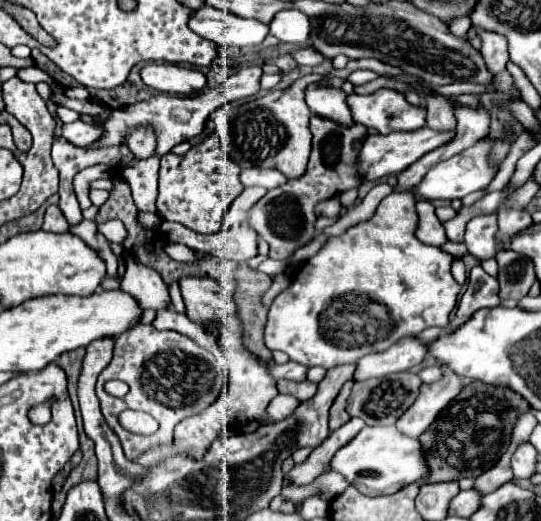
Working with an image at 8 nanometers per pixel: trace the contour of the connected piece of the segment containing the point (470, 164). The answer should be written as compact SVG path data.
M492 139L490 141L478 141L474 147L466 149L462 155L454 155L454 157L438 163L438 165L434 165L434 169L430 169L430 173L426 173L426 177L416 187L412 187L412 193L416 197L428 199L428 201L434 201L434 199L452 201L452 199L462 199L468 193L490 185L490 181L496 175L496 169L488 163L490 149L492 149Z

